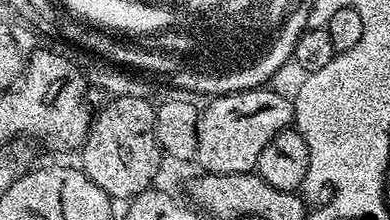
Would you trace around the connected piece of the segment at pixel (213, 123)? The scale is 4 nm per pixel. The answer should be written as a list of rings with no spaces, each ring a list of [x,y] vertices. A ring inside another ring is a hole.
[[[261,88],[258,90],[243,90],[242,92],[234,92],[233,94],[218,94],[211,99],[212,102],[208,107],[203,107],[202,113],[199,115],[199,123],[197,126],[197,150],[194,159],[195,165],[200,165],[199,169],[201,171],[207,172],[209,174],[247,174],[249,172],[255,171],[256,161],[258,156],[262,152],[262,148],[266,148],[266,144],[270,144],[270,140],[278,132],[289,129],[294,122],[294,102],[291,97],[288,98],[284,94],[279,94],[278,91],[272,90],[273,88]]]

